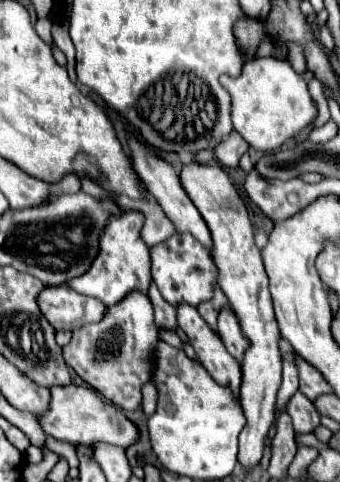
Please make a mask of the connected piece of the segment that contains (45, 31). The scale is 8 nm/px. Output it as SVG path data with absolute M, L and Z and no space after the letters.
M39 19L37 25L35 25L35 29L37 29L37 35L39 35L49 47L55 45L55 41L53 41L53 37L51 37L51 21L49 21L49 19Z

